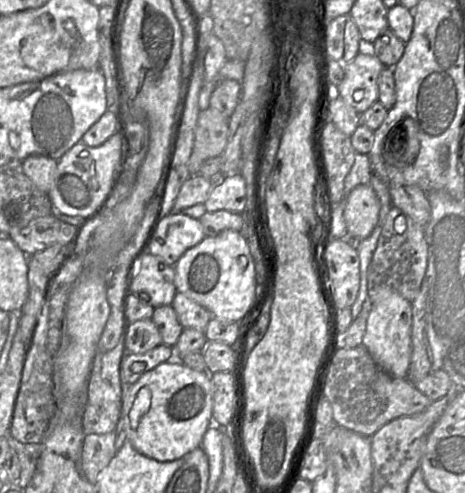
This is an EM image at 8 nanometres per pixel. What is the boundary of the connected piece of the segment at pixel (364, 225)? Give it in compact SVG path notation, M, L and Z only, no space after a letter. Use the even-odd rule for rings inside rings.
M370 184L355 187L349 194L344 220L352 241L367 238L379 223L381 203Z

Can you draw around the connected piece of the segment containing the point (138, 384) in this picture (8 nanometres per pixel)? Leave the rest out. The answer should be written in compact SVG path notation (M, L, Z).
M172 359L145 372L134 384L122 384L121 416L126 439L141 454L160 462L185 457L201 447L207 429L214 424L212 418L212 381L209 372L200 372L185 366L180 360Z

